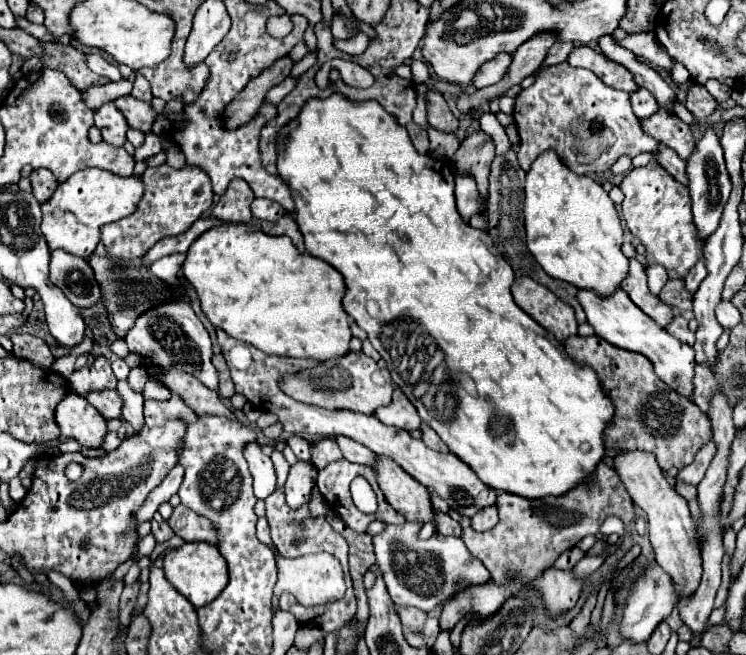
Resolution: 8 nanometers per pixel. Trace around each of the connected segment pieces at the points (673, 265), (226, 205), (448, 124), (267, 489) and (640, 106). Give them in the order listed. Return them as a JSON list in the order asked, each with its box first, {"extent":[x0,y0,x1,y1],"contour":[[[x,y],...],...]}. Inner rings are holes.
[{"extent":[620,161,702,279],"contour":[[[650,161],[646,167],[638,167],[626,173],[620,189],[624,193],[622,201],[624,221],[630,233],[638,237],[646,247],[648,265],[654,263],[664,265],[672,279],[686,277],[686,273],[702,255],[702,245],[696,239],[696,225],[692,221],[688,187],[678,183],[656,161]]]},{"extent":[212,179,254,223],"contour":[[[234,179],[230,181],[220,201],[214,205],[212,215],[226,223],[250,223],[252,221],[252,213],[250,213],[252,201],[254,201],[254,193],[246,185],[246,181]]]},{"extent":[426,89,458,133],"contour":[[[430,89],[426,97],[428,97],[428,105],[426,105],[428,107],[428,125],[444,133],[454,133],[458,129],[458,119],[450,111],[446,99],[440,93],[430,91]]]},{"extent":[244,443,276,499],"contour":[[[258,443],[246,445],[244,457],[246,457],[246,461],[250,465],[250,473],[254,477],[254,495],[258,499],[266,499],[276,489],[276,471],[274,471],[270,457],[266,457],[262,453]]]},{"extent":[630,89,658,119],"contour":[[[638,89],[638,91],[634,91],[634,93],[630,93],[630,101],[632,101],[632,109],[634,109],[634,113],[636,113],[636,117],[640,117],[640,119],[646,119],[646,117],[650,117],[652,113],[656,113],[656,109],[658,109],[658,103],[656,103],[656,99],[652,97],[652,93],[648,93],[646,89]]]}]

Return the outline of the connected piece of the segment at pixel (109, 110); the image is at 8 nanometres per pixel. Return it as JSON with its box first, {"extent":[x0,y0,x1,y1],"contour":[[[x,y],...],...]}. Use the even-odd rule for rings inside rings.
{"extent":[94,103,130,147],"contour":[[[108,103],[108,105],[102,105],[100,109],[96,109],[94,121],[96,121],[98,131],[102,133],[102,141],[106,141],[112,147],[122,147],[126,143],[126,131],[130,127],[114,103]]]}

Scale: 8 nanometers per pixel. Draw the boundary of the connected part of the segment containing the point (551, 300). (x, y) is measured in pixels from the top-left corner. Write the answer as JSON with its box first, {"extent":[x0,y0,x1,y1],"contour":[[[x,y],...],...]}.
{"extent":[512,277,578,343],"contour":[[[518,277],[512,285],[512,295],[516,305],[526,311],[536,323],[540,323],[546,331],[554,333],[560,343],[564,343],[570,335],[578,333],[574,309],[560,301],[544,285],[530,281],[530,277]]]}

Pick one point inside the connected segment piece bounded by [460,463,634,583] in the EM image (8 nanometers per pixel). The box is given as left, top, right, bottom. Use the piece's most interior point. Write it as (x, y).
(530, 536)

